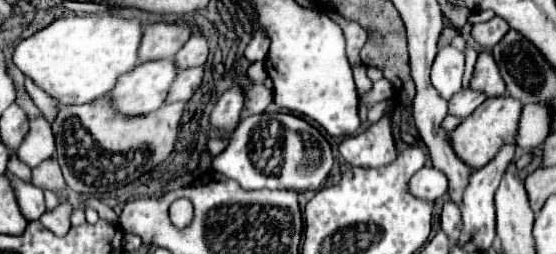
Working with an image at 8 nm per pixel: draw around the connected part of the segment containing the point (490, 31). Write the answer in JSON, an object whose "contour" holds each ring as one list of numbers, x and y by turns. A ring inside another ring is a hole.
{"contour":[[495,16,495,18,491,18,489,22,475,24,475,26,473,26,473,38,475,38,483,48,491,50,491,48,497,44,497,40,501,40,509,30,511,30,509,24,507,24,503,18]]}

